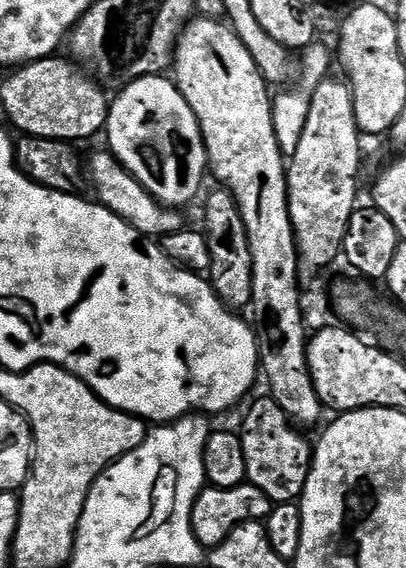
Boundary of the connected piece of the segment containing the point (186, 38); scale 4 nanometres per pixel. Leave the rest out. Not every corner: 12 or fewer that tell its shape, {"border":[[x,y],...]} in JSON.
{"border":[[220,20],[176,40],[176,89],[238,202],[270,399],[326,409],[308,369],[273,93]]}

